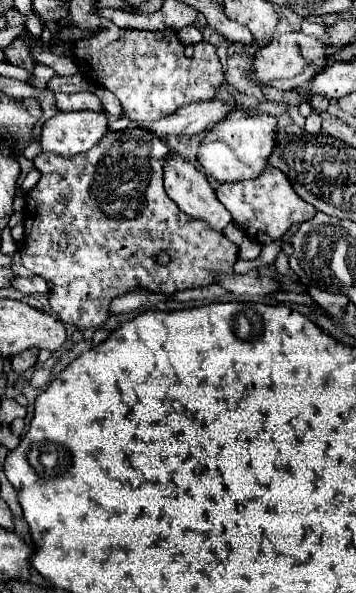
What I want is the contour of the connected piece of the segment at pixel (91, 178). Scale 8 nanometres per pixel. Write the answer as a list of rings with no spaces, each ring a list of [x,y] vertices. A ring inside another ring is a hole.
[[[127,127],[123,131],[109,131],[89,153],[81,153],[75,157],[59,157],[53,153],[39,153],[33,163],[35,169],[41,173],[37,185],[25,195],[25,247],[21,251],[21,261],[27,269],[31,269],[33,273],[37,273],[39,277],[47,279],[53,283],[53,291],[49,293],[49,305],[55,311],[55,315],[69,323],[75,325],[79,329],[87,329],[87,327],[99,327],[101,323],[105,323],[107,319],[107,311],[109,311],[109,303],[113,297],[123,295],[133,291],[135,287],[145,287],[149,291],[157,291],[157,293],[175,293],[175,291],[183,291],[183,289],[193,289],[193,287],[205,287],[209,285],[211,273],[231,273],[233,265],[237,261],[237,253],[239,249],[225,239],[223,233],[209,229],[209,225],[197,221],[197,219],[189,219],[185,213],[179,211],[179,207],[167,197],[165,189],[163,189],[163,165],[165,165],[165,157],[169,155],[169,147],[163,139],[159,139],[155,133],[141,129],[141,127]],[[167,253],[171,257],[169,265],[161,267],[157,263],[157,255]]]

